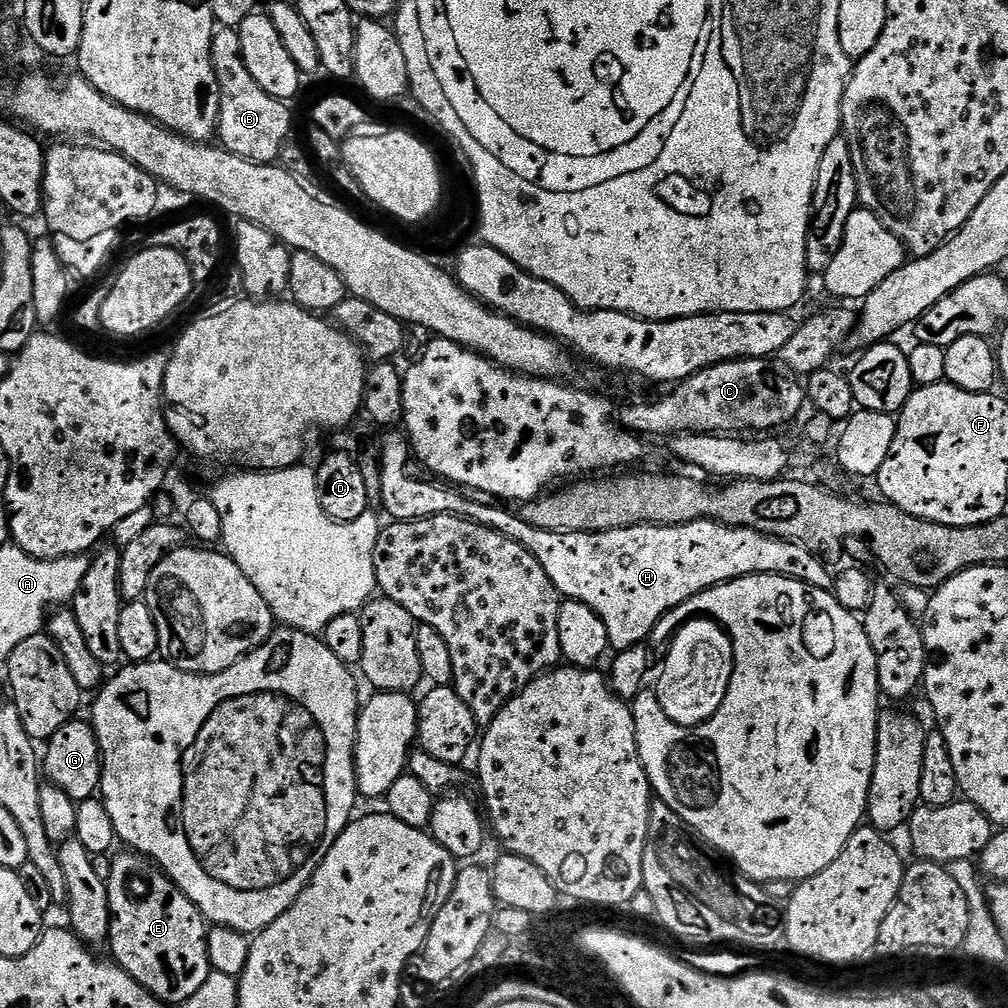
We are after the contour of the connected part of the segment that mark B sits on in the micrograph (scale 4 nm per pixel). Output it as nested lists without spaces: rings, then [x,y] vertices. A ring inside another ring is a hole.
[[[217,27],[210,42],[210,58],[220,87],[219,143],[227,152],[243,160],[255,164],[276,164],[292,132],[289,105],[283,100],[275,100],[262,90],[262,86],[258,86],[258,82],[254,82],[242,59],[242,38],[237,29]]]

